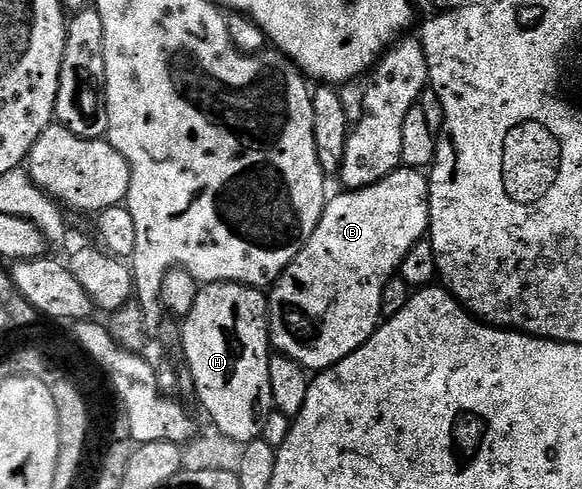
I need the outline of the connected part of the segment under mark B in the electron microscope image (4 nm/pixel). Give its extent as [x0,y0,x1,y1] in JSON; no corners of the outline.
[267,165,429,373]

